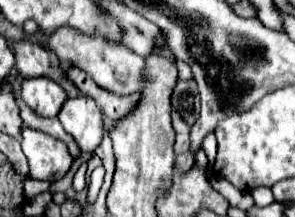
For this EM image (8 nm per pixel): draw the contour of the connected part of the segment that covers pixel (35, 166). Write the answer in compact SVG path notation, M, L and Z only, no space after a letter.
M28 128L22 130L22 150L30 164L30 178L34 178L34 180L56 182L56 180L64 178L64 174L70 170L70 166L74 162L72 154L68 152L68 148L62 140L56 140L50 134L40 134L38 130L28 130Z

